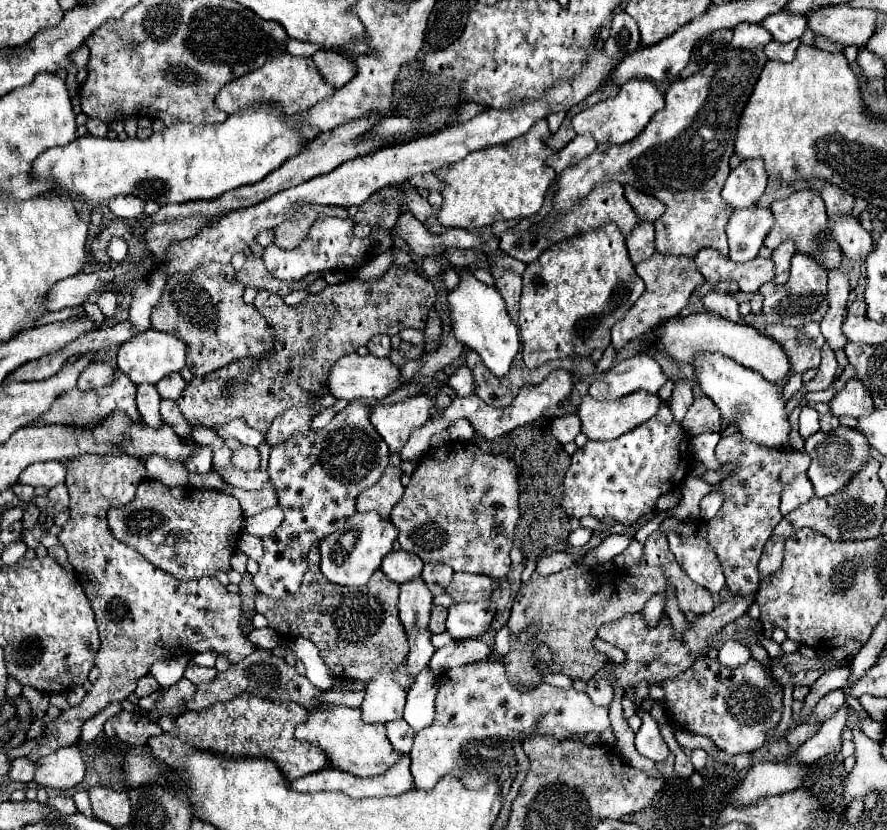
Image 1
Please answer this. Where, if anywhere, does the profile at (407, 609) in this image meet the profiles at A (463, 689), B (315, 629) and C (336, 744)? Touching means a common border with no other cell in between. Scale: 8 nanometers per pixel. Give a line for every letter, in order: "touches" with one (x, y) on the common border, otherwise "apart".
A: apart
B: touches (398, 611)
C: apart

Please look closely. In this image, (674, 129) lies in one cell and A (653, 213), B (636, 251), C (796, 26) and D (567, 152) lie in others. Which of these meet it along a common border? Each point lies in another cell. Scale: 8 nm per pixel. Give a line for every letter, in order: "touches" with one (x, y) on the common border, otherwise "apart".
A: touches (652, 196)
B: touches (653, 236)
C: touches (767, 30)
D: touches (580, 161)

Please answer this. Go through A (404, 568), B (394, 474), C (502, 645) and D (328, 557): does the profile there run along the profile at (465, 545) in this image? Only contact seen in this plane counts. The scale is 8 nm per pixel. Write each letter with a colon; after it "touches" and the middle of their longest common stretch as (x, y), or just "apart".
A: touches (414, 554)
B: touches (397, 502)
C: apart
D: touches (394, 526)

